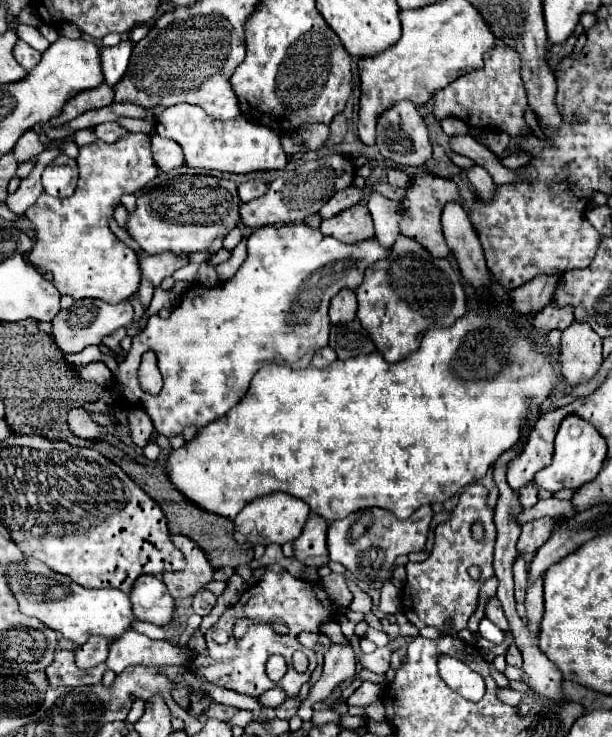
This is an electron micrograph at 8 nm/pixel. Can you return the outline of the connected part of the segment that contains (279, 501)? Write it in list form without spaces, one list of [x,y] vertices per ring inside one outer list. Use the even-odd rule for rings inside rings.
[[[270,493],[270,495],[262,495],[262,497],[256,497],[254,501],[250,501],[236,517],[236,533],[234,537],[236,539],[242,539],[242,541],[252,541],[252,543],[262,543],[262,545],[270,545],[270,543],[278,543],[278,545],[284,545],[288,541],[294,541],[300,533],[302,533],[302,527],[306,523],[310,515],[310,507],[288,495],[288,493]]]

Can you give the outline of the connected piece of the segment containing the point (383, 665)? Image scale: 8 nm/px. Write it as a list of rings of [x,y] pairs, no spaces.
[[[389,645],[386,647],[378,647],[374,653],[368,653],[368,655],[360,655],[360,665],[372,673],[378,673],[378,675],[384,675],[388,669],[390,669],[390,651]]]

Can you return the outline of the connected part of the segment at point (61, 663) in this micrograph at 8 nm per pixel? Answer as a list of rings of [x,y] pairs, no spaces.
[[[56,651],[52,665],[46,667],[46,677],[50,687],[78,687],[78,685],[92,685],[102,681],[102,673],[106,671],[106,665],[92,667],[88,671],[82,671],[74,663],[72,651]]]

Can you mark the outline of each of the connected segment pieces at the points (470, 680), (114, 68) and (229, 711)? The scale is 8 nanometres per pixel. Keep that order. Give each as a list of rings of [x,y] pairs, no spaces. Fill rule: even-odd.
[[[440,655],[438,669],[440,669],[440,677],[446,681],[446,685],[450,689],[454,689],[458,695],[462,695],[464,699],[480,701],[484,697],[484,693],[486,693],[484,679],[478,673],[474,673],[472,669],[468,669],[468,665],[464,665],[460,659]]]
[[[122,41],[116,47],[102,47],[100,58],[105,82],[114,86],[124,75],[132,55],[132,41]]]
[[[212,703],[212,705],[208,707],[208,711],[204,713],[204,719],[214,717],[214,719],[228,721],[228,719],[232,719],[236,713],[238,713],[238,709],[236,709],[236,707],[228,707],[228,705],[216,705],[216,703]]]

